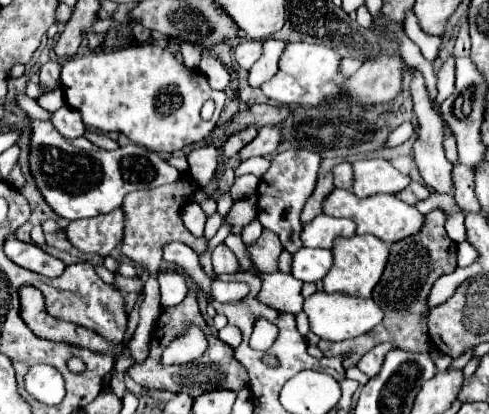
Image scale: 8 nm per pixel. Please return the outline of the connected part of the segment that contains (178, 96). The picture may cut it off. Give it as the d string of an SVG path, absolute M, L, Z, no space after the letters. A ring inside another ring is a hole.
M157 44L125 46L109 52L73 56L63 64L61 74L69 74L69 82L61 84L65 98L69 98L67 104L83 114L87 126L97 128L101 132L123 132L131 142L151 148L153 152L177 152L189 144L203 142L215 128L225 104L225 92L213 92L207 78L199 70L185 68L183 62L179 62L169 50ZM209 98L215 100L217 110L215 116L209 122L205 122L201 120L199 110Z

